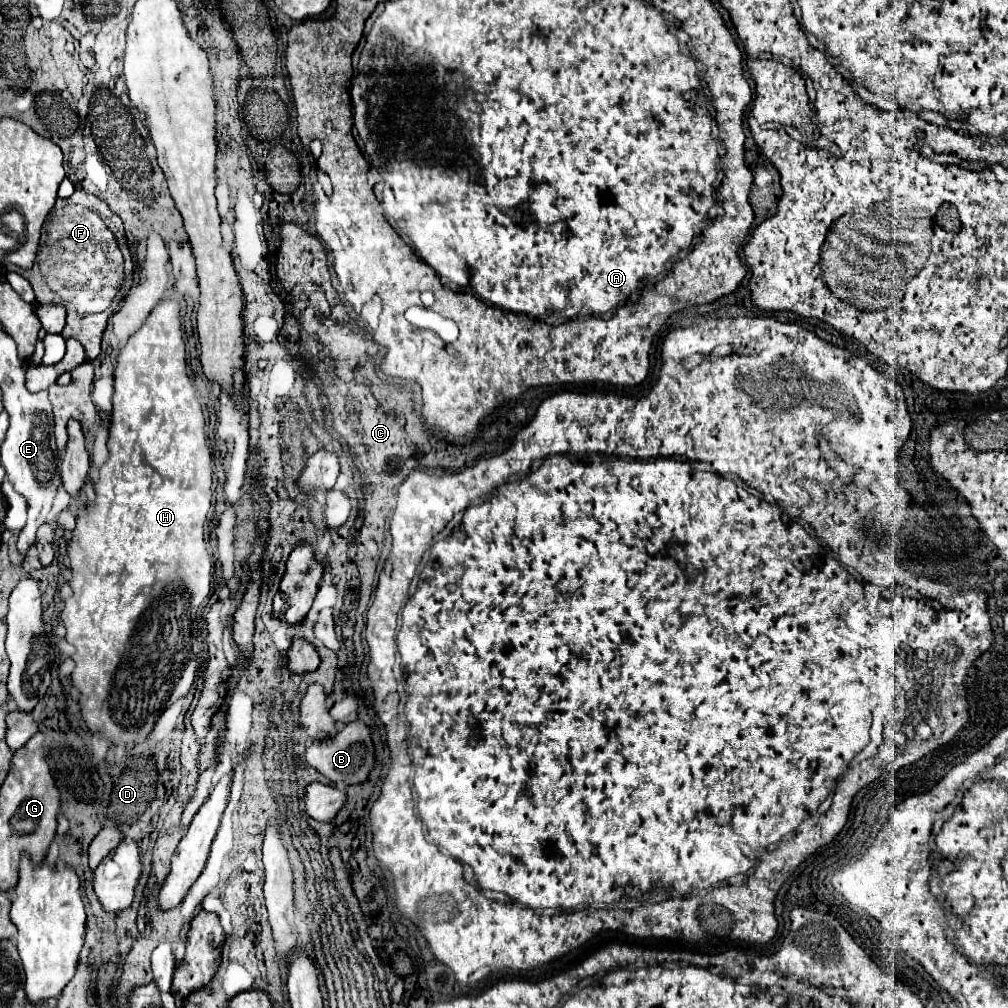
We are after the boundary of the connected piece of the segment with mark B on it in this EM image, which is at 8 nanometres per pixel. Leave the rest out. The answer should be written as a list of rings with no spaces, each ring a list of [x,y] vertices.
[[[361,720],[349,722],[337,736],[327,738],[327,740],[313,740],[307,746],[305,758],[311,768],[321,772],[335,786],[361,784],[369,778],[369,774],[375,766],[375,746],[373,746],[373,738],[371,738],[371,728]]]

